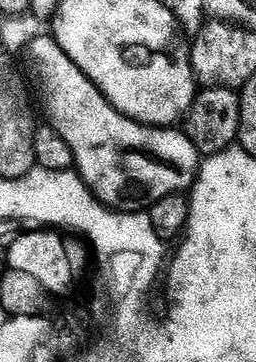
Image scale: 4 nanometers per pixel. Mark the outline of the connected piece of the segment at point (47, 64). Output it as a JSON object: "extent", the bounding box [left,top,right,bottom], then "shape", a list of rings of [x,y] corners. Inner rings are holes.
{"extent":[29,36,200,207],"shape":[[[38,36],[30,43],[29,53],[34,53],[34,62],[38,65],[38,74],[42,77],[42,86],[46,89],[46,114],[49,125],[54,127],[60,136],[72,148],[74,157],[73,169],[83,179],[91,193],[99,202],[106,207],[117,207],[120,193],[114,188],[114,182],[124,182],[128,188],[135,186],[163,186],[167,195],[177,195],[187,188],[193,187],[198,178],[198,167],[200,165],[200,153],[193,144],[193,140],[178,128],[167,128],[164,126],[145,126],[131,118],[125,118],[118,109],[112,105],[107,98],[98,91],[76,68],[76,64],[59,48],[53,37]]]}

